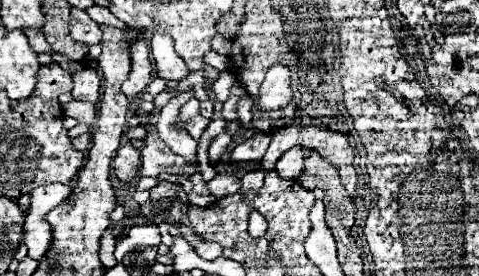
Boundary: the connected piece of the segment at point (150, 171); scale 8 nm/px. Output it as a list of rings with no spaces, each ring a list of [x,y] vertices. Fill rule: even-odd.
[[[145,126],[147,128],[147,138],[145,138],[145,148],[141,152],[143,164],[141,164],[141,176],[159,176],[163,172],[171,172],[171,174],[181,174],[185,178],[189,178],[193,172],[197,172],[197,164],[189,164],[185,162],[181,156],[173,154],[169,150],[169,146],[165,146],[159,136],[157,130],[153,126]]]

